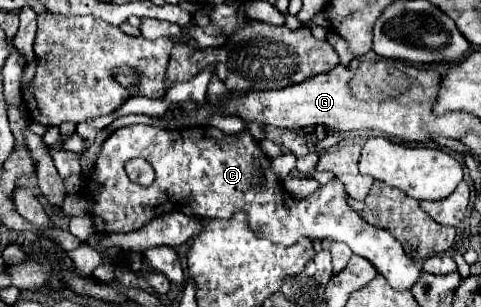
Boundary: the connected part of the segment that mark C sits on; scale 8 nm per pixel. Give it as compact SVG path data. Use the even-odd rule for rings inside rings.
M148 125L120 127L114 133L110 133L110 137L102 145L102 153L98 157L96 171L92 177L88 177L88 183L86 183L86 195L96 201L92 217L94 217L94 225L96 225L98 233L102 233L102 227L106 233L136 231L136 229L144 227L150 219L154 219L162 213L170 213L170 211L182 211L184 215L198 217L198 219L202 219L202 217L232 219L232 215L236 211L244 211L248 215L250 229L256 235L260 235L272 243L290 245L290 243L296 243L296 239L300 235L306 235L310 239L344 241L352 249L352 253L368 259L376 267L376 271L380 275L384 275L384 279L388 281L388 285L394 291L412 289L412 285L420 277L420 269L416 267L416 263L410 259L410 255L404 253L402 245L394 237L388 235L388 231L362 221L362 217L356 215L356 211L352 211L348 207L346 189L342 187L342 183L338 179L318 187L316 193L312 193L306 199L296 199L296 197L284 193L280 189L278 177L274 175L274 171L270 167L270 159L264 155L264 151L252 139L248 129L244 129L236 135L224 135L222 131L218 131L214 127L186 127L186 129L174 129L174 131L148 127ZM134 157L146 159L152 165L152 169L156 171L156 179L152 185L144 187L144 185L138 185L128 179L128 175L124 171L124 163Z

